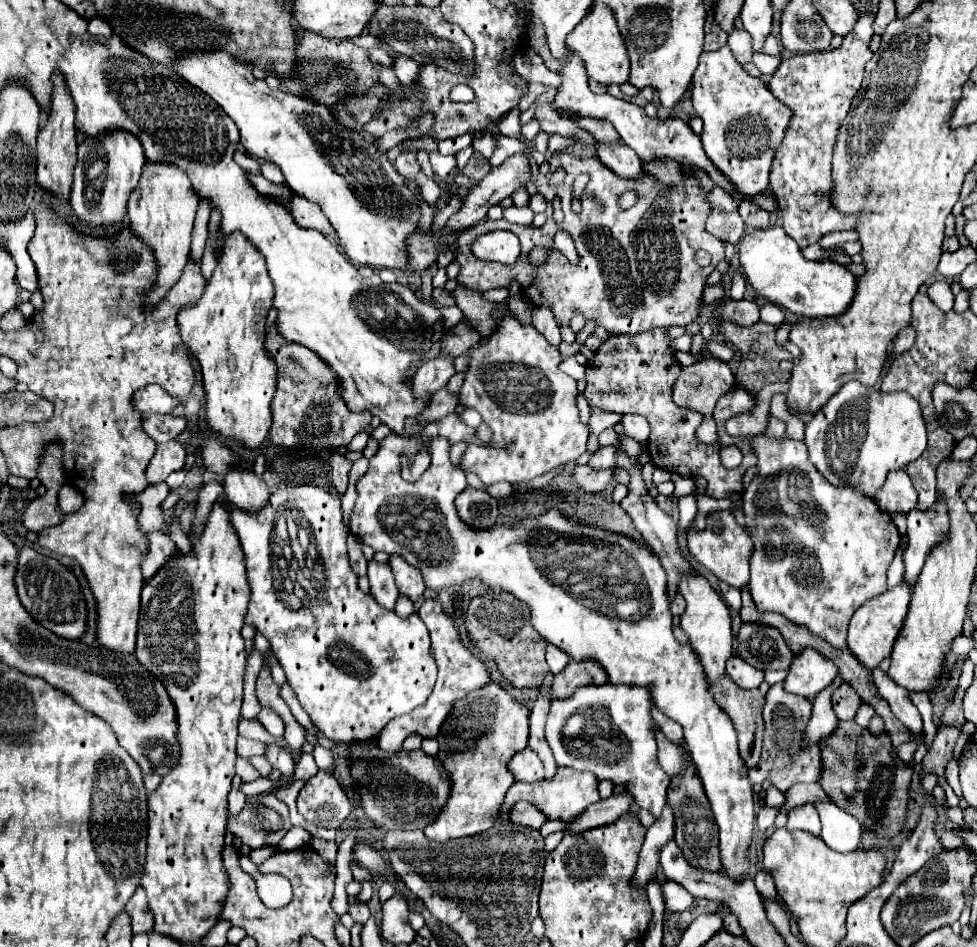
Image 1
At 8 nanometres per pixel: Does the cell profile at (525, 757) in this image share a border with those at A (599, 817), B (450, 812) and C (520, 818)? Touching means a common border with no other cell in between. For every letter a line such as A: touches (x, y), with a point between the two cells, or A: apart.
A: apart
B: touches (509, 762)
C: apart

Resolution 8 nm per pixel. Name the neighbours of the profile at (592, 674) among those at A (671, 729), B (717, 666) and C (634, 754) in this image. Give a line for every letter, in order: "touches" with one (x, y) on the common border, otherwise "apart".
A: apart
B: apart
C: touches (577, 687)

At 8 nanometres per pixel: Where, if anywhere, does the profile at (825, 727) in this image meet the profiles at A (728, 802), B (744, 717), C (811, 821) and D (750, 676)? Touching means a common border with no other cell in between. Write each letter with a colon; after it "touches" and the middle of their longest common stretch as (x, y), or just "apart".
A: apart
B: apart
C: apart
D: apart

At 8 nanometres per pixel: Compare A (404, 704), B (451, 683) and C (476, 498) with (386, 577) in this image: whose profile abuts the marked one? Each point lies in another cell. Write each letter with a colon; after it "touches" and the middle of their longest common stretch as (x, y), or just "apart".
A: touches (380, 603)
B: apart
C: apart

